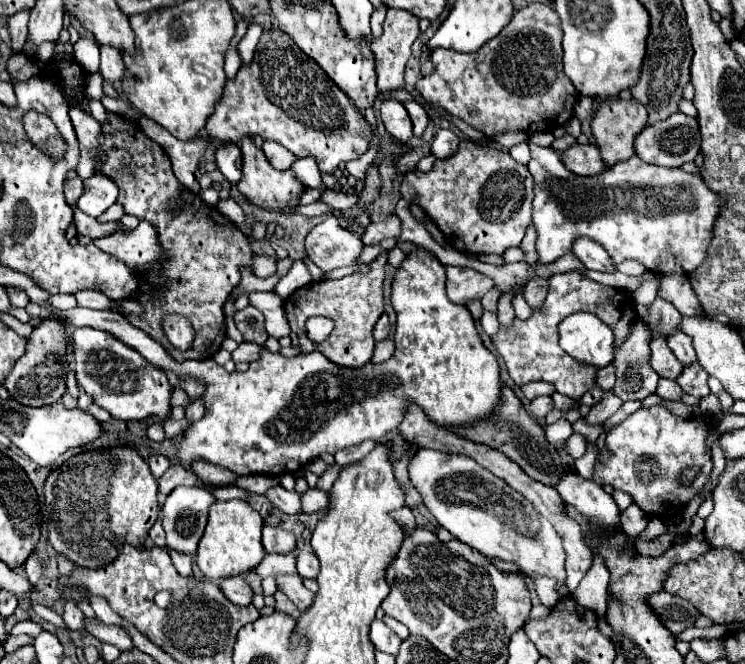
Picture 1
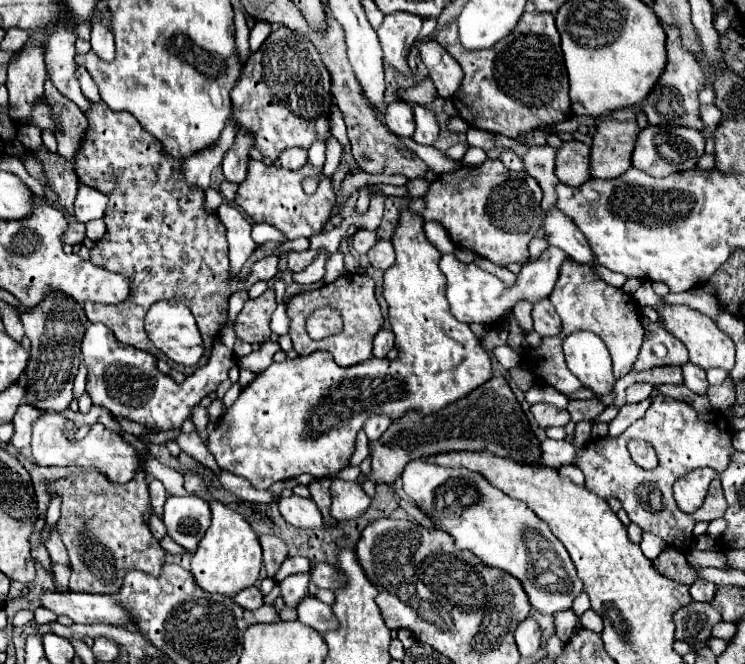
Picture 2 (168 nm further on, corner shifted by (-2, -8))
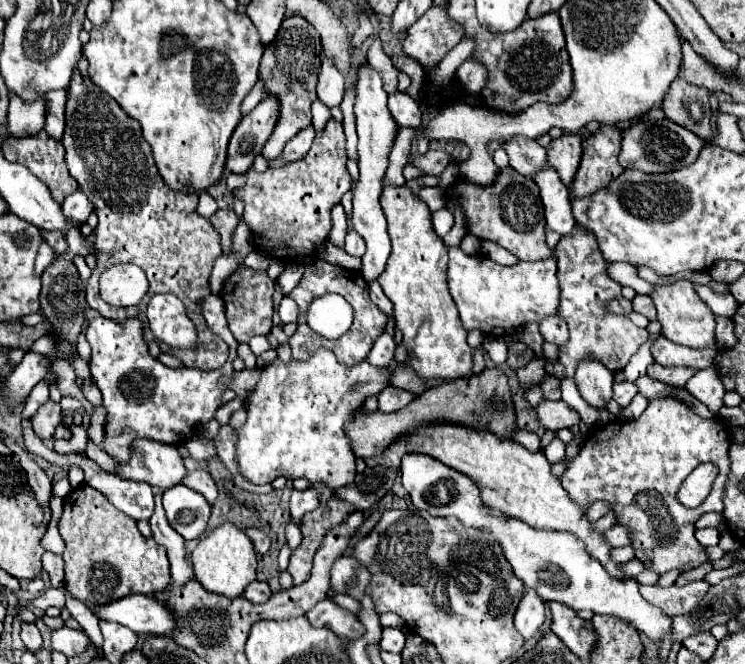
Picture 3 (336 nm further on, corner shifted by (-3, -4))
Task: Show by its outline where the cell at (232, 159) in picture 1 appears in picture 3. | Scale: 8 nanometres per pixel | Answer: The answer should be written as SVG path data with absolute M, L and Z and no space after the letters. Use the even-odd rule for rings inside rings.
M267 96L237 124L229 140L227 170L235 174L245 174L253 166L255 156L261 154L263 144L271 136L275 124L277 124L277 96Z

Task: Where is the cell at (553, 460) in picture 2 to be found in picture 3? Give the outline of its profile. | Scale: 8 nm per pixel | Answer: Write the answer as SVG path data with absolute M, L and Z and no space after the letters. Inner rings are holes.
M517 428L517 432L513 432L513 440L515 442L521 442L529 452L537 452L539 450L539 442L541 438L529 430L523 430L523 428Z

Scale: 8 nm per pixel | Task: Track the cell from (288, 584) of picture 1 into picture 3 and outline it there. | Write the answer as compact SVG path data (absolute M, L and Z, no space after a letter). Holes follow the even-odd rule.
M325 598L321 600L313 610L309 610L305 614L309 618L309 622L317 628L329 628L333 630L339 638L357 638L365 634L365 628L361 628L361 622L357 620L357 616L349 610L343 610L341 606L337 606L333 600Z

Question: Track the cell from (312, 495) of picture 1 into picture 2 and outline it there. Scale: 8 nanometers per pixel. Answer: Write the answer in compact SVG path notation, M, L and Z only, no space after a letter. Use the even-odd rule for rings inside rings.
M334 480L332 482L332 506L330 506L330 516L338 522L358 518L364 514L370 506L370 498L362 490L360 484L356 482L344 482L344 480Z

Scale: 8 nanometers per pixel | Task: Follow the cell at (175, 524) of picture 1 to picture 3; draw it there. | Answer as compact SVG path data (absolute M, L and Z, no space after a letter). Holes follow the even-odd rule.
M177 484L163 492L163 508L171 528L175 528L185 540L195 540L205 532L211 506L199 492Z

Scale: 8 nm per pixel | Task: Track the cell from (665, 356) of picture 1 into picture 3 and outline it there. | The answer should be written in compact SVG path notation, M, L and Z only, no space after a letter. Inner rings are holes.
M651 364L647 368L647 374L653 380L659 380L663 384L683 388L687 384L687 380L695 374L695 368L665 368L665 366L659 366L659 364Z

